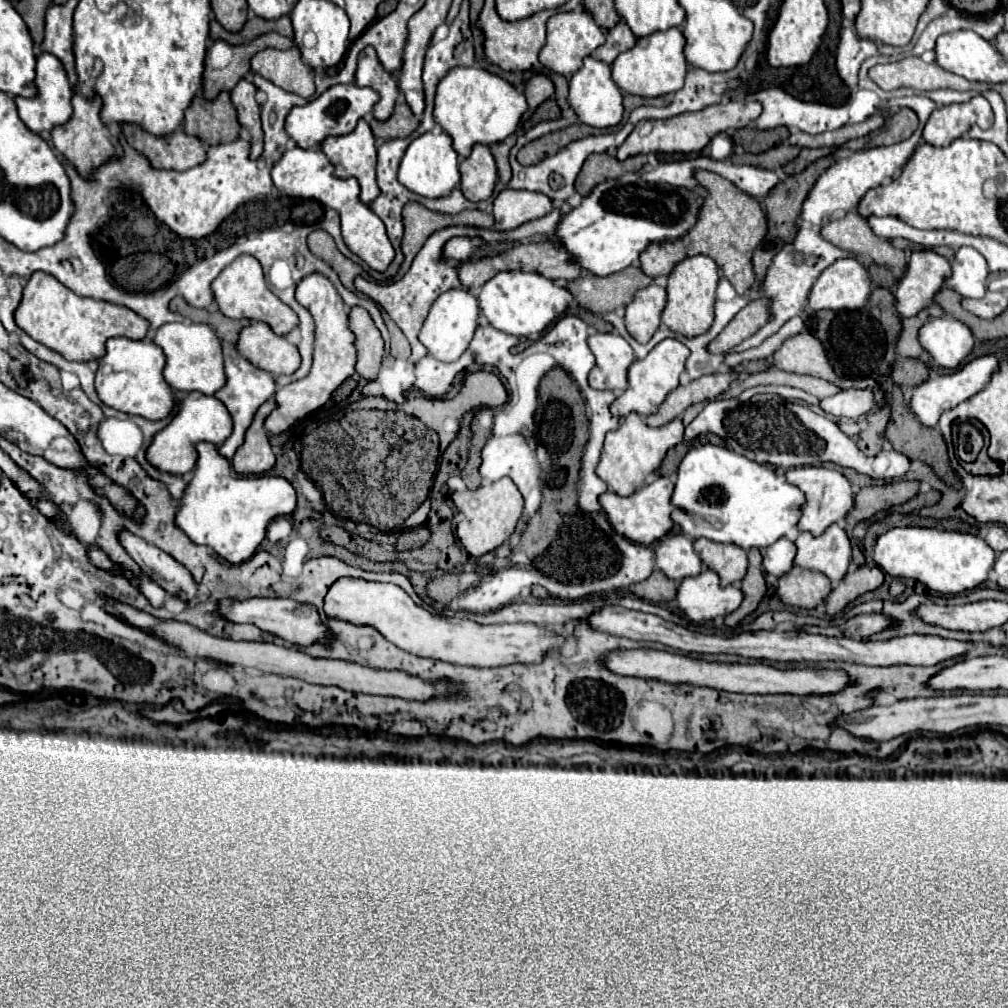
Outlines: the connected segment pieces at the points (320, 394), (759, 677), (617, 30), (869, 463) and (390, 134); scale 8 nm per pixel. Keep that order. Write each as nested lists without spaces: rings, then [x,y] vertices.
[[[309,274],[297,284],[297,302],[303,304],[313,320],[315,320],[315,352],[313,352],[313,366],[311,372],[293,384],[287,384],[277,390],[275,402],[277,408],[265,420],[265,428],[273,434],[281,434],[289,430],[297,420],[305,418],[307,414],[315,412],[317,408],[325,406],[333,392],[353,376],[355,372],[355,336],[347,326],[347,308],[335,286],[321,274]]]
[[[617,650],[607,658],[607,668],[621,676],[641,676],[665,680],[671,684],[697,684],[711,686],[727,692],[743,692],[743,694],[829,694],[837,692],[847,684],[847,676],[843,670],[777,670],[767,664],[717,664],[705,660],[693,660],[681,654],[669,654],[659,650]]]
[[[619,22],[615,28],[611,28],[611,30],[607,32],[605,44],[601,44],[601,46],[593,52],[593,58],[601,60],[601,62],[605,62],[605,64],[613,64],[613,60],[615,60],[621,52],[633,48],[635,42],[637,42],[637,38],[633,36],[631,28],[629,28],[625,22]]]
[[[735,398],[713,400],[703,412],[685,428],[685,440],[697,438],[699,434],[713,432],[723,438],[729,448],[737,454],[755,460],[759,464],[773,464],[783,468],[795,466],[819,466],[823,462],[833,462],[845,468],[853,468],[871,478],[891,480],[905,476],[911,468],[911,460],[895,450],[881,450],[877,456],[865,456],[857,442],[841,432],[841,428],[827,416],[811,412],[805,404],[787,400],[769,400],[767,404],[743,404]]]
[[[397,104],[389,120],[379,122],[377,118],[369,118],[369,126],[377,138],[407,138],[419,126],[419,120],[407,104]]]

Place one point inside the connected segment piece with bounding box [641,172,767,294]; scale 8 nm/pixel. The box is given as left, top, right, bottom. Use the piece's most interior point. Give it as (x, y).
(732, 224)

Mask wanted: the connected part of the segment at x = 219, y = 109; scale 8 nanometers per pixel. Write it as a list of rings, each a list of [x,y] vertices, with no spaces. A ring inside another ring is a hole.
[[[221,92],[221,96],[217,96],[213,102],[195,98],[185,110],[183,130],[197,136],[203,144],[207,142],[209,146],[237,140],[241,124],[237,120],[237,112],[229,94]]]

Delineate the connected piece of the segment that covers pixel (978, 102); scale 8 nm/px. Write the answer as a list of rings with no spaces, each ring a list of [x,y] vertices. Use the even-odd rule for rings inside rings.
[[[975,96],[965,104],[949,104],[937,108],[929,122],[925,124],[923,138],[931,146],[949,146],[953,140],[967,136],[973,124],[979,128],[989,128],[993,122],[993,112],[983,96]]]

